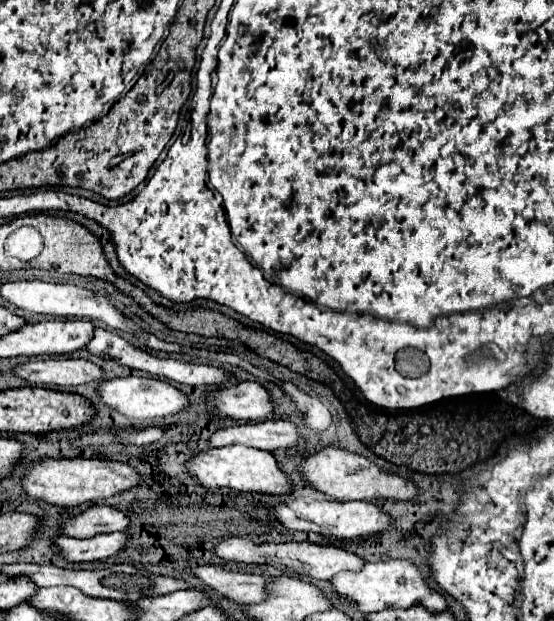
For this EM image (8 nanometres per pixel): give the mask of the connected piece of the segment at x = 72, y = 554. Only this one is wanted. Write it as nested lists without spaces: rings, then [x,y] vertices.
[[[97,534],[87,540],[77,540],[71,536],[59,536],[55,540],[57,550],[69,562],[93,562],[93,560],[107,560],[117,552],[125,550],[131,534]]]

